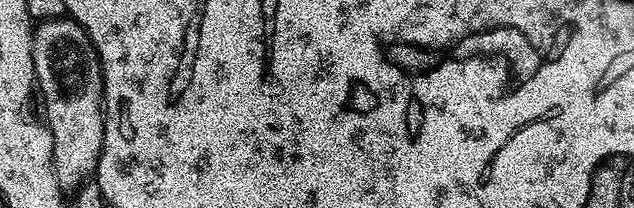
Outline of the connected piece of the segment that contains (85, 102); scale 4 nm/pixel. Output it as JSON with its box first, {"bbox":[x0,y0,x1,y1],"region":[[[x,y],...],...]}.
{"bbox":[33,16,105,192],"region":[[[68,16],[44,19],[33,33],[33,77],[36,89],[45,105],[45,118],[49,134],[53,138],[53,167],[57,173],[57,183],[62,191],[73,192],[86,181],[85,178],[97,169],[101,155],[105,116],[101,96],[101,64],[97,51],[85,35],[85,31]]]}

